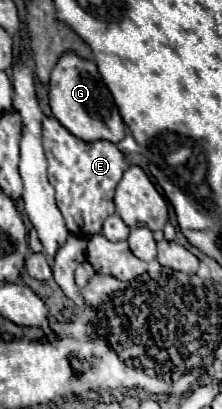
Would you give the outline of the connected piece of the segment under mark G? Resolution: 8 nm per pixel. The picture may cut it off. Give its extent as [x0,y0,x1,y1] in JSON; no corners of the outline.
[49,53,125,143]

